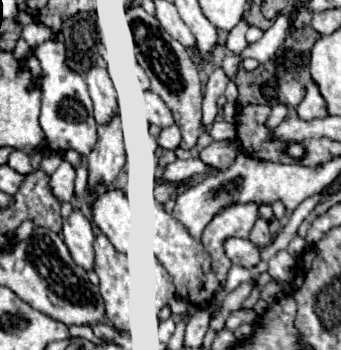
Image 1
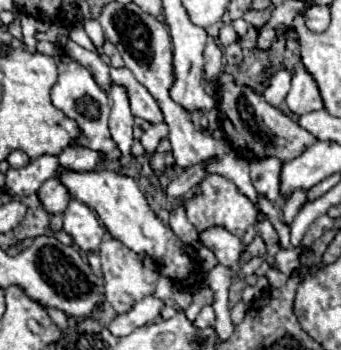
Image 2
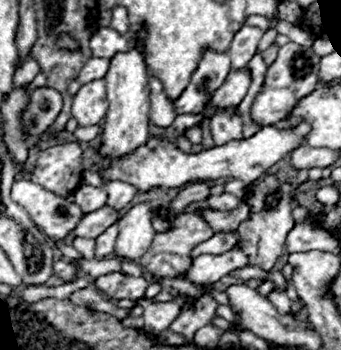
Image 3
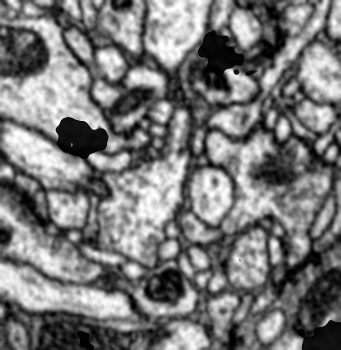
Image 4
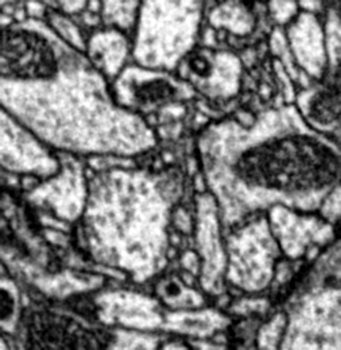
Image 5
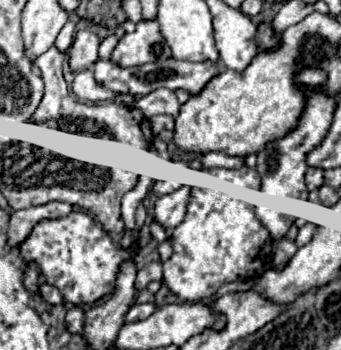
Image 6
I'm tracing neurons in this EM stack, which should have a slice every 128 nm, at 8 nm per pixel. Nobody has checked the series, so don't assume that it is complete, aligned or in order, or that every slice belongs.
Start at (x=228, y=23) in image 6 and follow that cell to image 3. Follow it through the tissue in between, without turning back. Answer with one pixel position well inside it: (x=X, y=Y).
(x=232, y=92)

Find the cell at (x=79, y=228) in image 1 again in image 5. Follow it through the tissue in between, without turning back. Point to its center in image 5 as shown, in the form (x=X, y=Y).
(x=65, y=195)

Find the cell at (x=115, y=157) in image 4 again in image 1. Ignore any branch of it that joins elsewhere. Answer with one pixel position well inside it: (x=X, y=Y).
(x=62, y=182)

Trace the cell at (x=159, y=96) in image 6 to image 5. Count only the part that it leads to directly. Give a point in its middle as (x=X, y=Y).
(x=170, y=112)

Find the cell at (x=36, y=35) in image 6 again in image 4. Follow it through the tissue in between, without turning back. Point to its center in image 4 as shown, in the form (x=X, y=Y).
(x=321, y=76)

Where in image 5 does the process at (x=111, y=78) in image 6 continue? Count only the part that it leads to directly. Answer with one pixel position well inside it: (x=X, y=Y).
(x=144, y=90)

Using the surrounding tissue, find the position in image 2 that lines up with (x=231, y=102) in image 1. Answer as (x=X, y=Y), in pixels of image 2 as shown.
(x=218, y=99)

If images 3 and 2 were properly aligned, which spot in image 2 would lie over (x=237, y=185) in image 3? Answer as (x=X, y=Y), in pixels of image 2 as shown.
(x=207, y=118)

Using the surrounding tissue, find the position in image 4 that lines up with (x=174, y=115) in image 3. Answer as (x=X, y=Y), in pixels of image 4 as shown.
(x=117, y=147)

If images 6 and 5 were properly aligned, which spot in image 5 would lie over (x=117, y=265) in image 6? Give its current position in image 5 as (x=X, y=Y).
(x=220, y=257)

